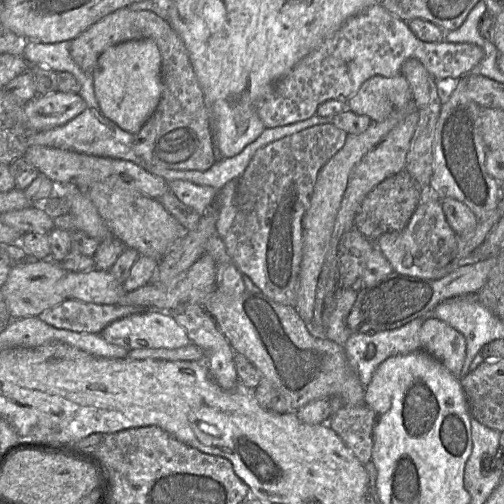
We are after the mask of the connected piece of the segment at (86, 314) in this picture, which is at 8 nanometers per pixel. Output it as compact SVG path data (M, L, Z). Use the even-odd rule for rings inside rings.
M67 298L58 305L42 311L37 317L55 328L100 335L110 323L148 309L153 308L103 305Z

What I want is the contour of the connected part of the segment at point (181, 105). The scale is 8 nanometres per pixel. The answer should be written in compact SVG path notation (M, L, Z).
M118 9L73 39L71 56L83 71L93 74L100 55L107 48L142 39L153 40L160 50L162 94L154 113L134 135L133 149L147 163L159 168L205 171L216 161L212 149L211 115L185 44L167 20L148 10Z

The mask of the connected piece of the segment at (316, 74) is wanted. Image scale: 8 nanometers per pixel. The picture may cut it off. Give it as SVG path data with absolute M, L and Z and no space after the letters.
M376 4L349 18L336 33L279 78L267 96L259 101L257 113L266 128L292 124L314 116L318 107L327 100L349 100L373 76L392 77L400 74L402 65L408 59L417 59L435 80L443 80L467 76L484 56L483 49L475 44L422 41L411 31L408 22L392 15L381 4Z

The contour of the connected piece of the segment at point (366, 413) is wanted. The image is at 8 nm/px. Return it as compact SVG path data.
M366 404L340 408L325 425L334 430L361 464L371 460L375 414Z

